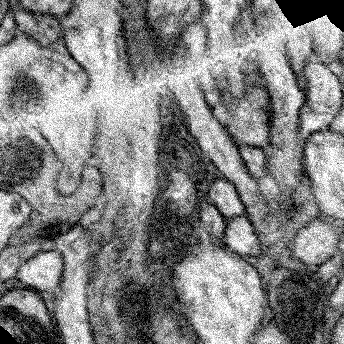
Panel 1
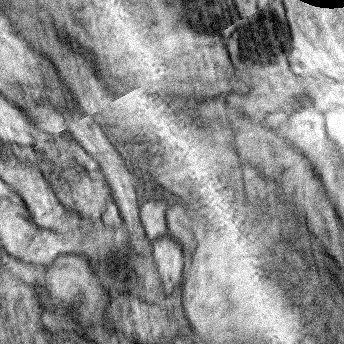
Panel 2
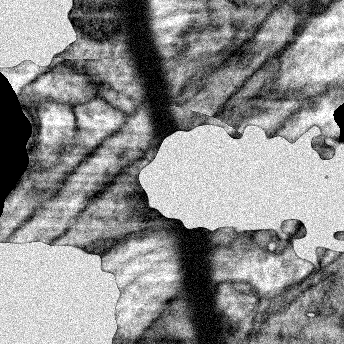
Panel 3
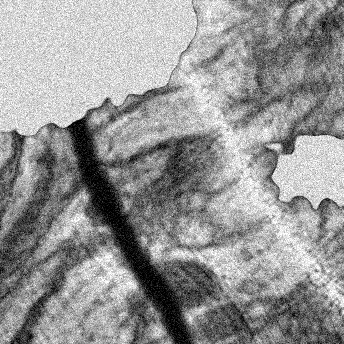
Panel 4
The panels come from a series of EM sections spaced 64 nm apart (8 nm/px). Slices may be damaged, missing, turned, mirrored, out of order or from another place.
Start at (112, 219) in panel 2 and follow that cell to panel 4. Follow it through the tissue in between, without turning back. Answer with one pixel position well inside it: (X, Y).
(193, 232)

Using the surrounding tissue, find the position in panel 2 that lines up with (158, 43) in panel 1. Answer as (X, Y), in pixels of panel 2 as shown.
(67, 90)

